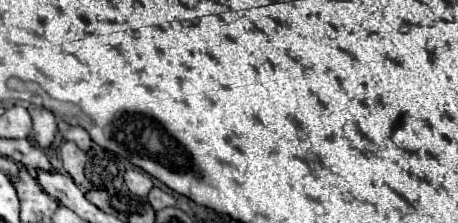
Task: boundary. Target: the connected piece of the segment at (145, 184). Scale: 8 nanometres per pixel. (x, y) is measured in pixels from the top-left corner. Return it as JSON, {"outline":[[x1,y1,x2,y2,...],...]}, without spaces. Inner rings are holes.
{"outline":[[139,168,125,172,125,184,131,190,131,194,141,196,141,198,145,198,149,194,149,190,153,188,153,182,151,182,149,174,139,170]]}

